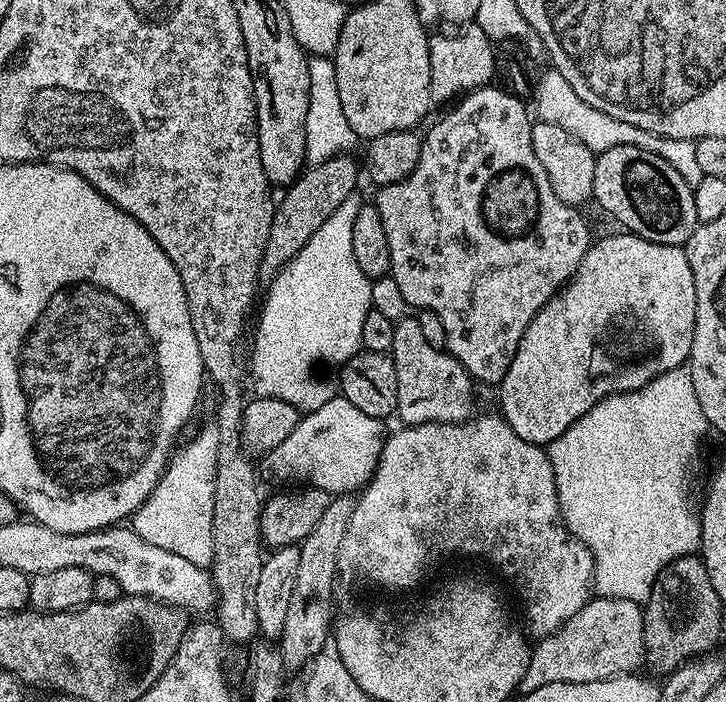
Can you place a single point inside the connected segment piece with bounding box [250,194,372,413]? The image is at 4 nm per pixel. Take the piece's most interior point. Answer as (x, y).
(312, 319)

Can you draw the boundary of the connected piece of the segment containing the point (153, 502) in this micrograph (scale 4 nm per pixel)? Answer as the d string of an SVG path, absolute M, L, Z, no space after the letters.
M208 422L189 444L171 453L160 481L150 498L131 517L130 527L138 536L194 562L194 566L208 568L212 562L212 527L214 526L214 474L218 466L218 426Z

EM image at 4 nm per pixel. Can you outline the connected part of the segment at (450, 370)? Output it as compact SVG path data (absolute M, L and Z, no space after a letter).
M414 318L395 321L394 346L390 353L398 374L396 412L405 425L463 424L473 415L472 387L468 371L447 350L430 346L422 338L422 329Z

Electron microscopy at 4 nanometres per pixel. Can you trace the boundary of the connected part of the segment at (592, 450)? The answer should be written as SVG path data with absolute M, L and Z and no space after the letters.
M681 366L656 376L644 388L633 392L618 392L614 396L605 396L586 414L582 414L582 418L578 418L578 422L574 422L559 438L547 445L546 451L554 470L554 482L564 527L592 552L592 582L599 595L626 598L643 605L650 598L654 582L662 569L678 559L679 556L695 556L699 553L700 522L694 508L688 505L688 467L692 464L692 455L700 448L700 439L703 438L704 432L708 431L708 419L706 414L702 414L698 394L694 394L692 373L687 367Z

